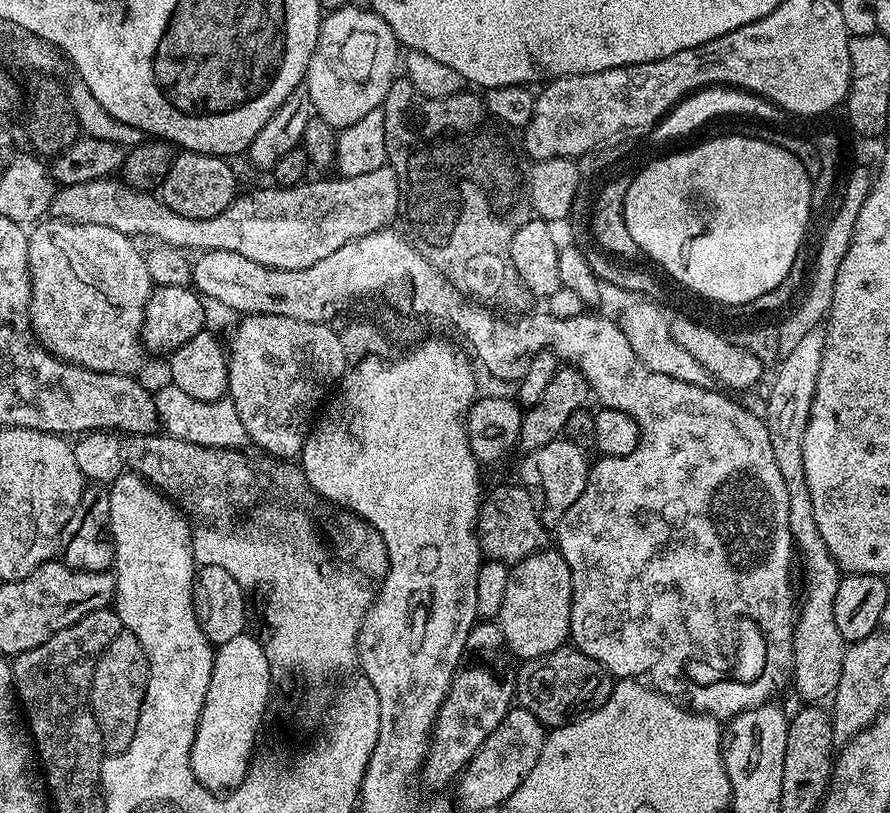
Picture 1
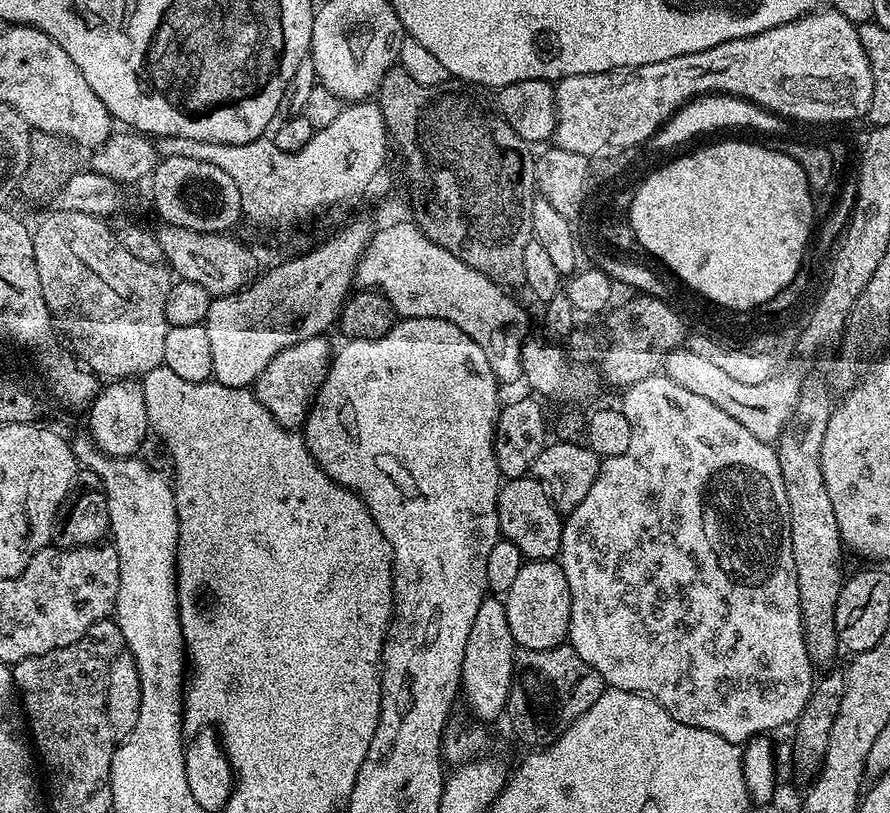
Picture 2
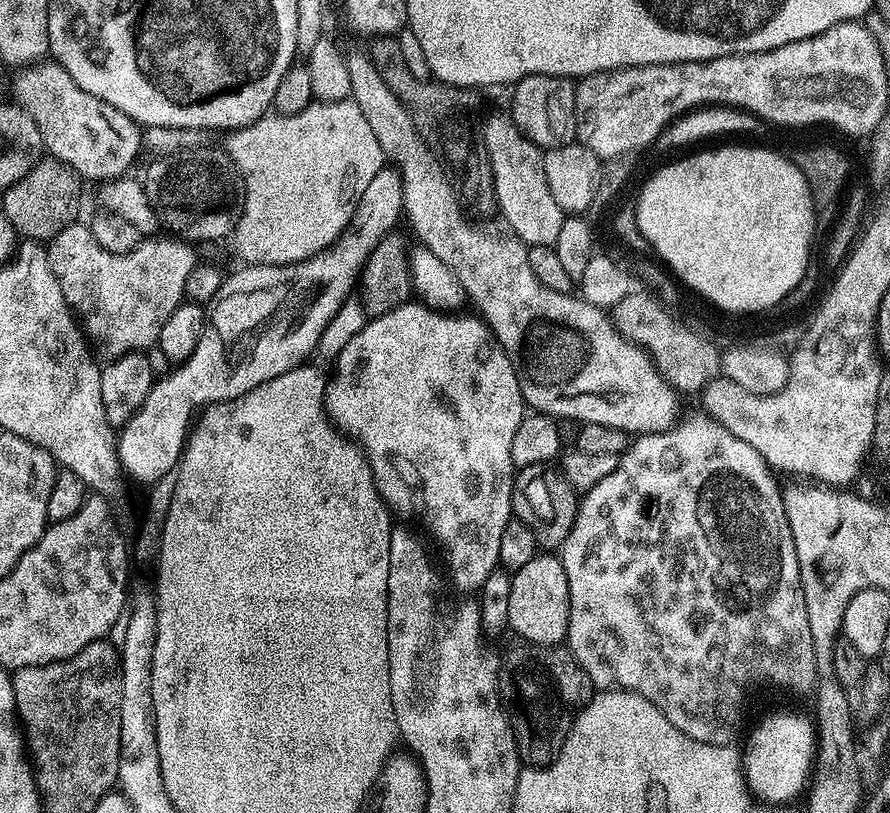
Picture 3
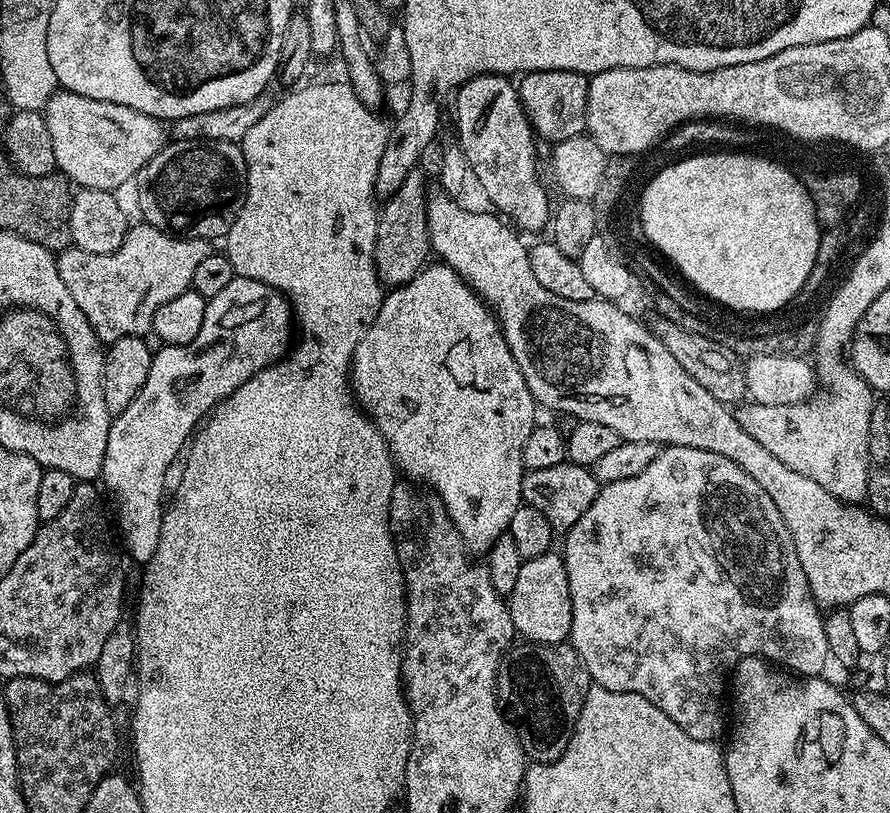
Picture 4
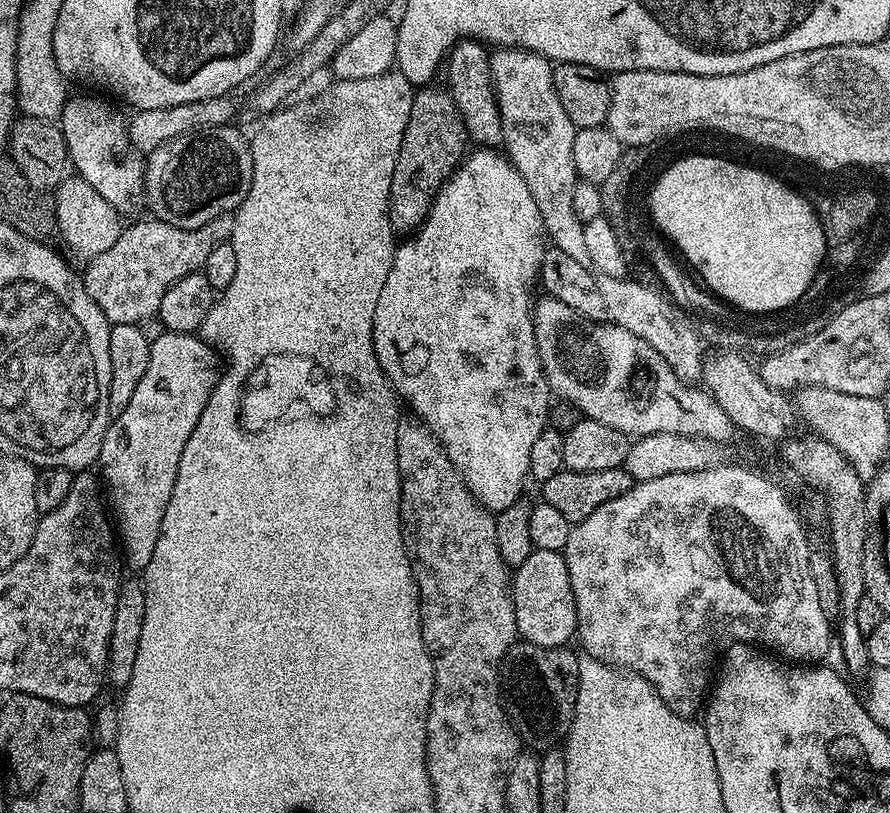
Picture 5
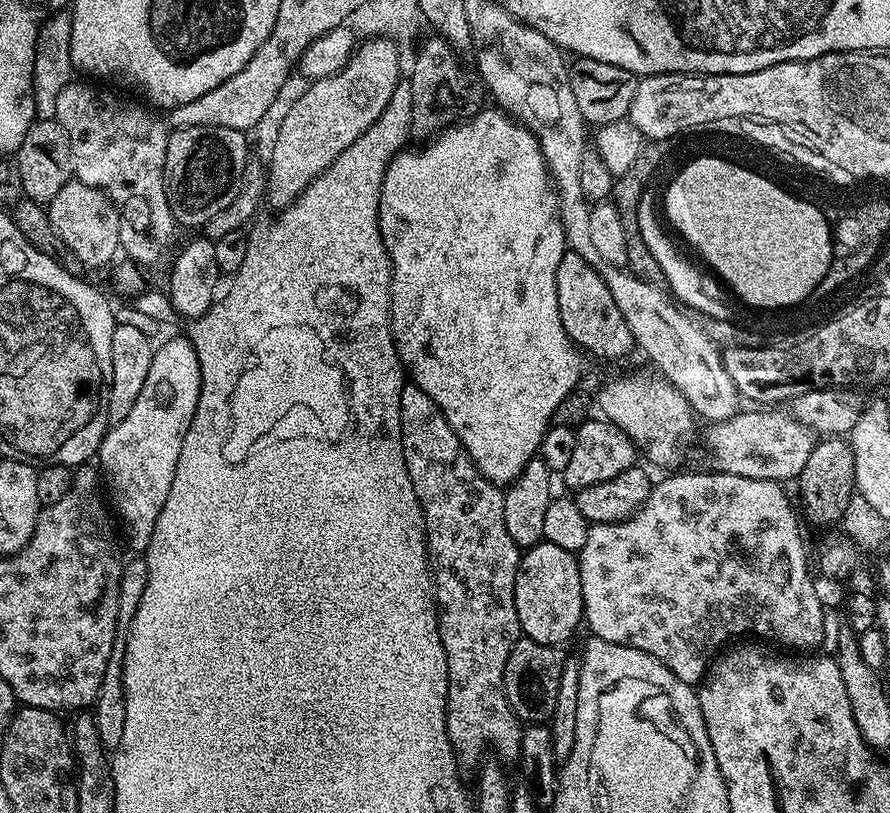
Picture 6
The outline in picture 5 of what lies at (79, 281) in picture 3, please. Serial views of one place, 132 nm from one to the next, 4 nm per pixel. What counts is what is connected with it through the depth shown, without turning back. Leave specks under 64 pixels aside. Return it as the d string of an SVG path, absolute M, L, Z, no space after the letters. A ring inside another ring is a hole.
M234 215L219 216L210 218L206 226L198 226L194 230L186 230L178 226L170 226L166 222L155 218L140 220L137 224L132 224L121 231L118 242L110 246L110 250L105 250L103 254L98 254L92 260L87 261L87 267L82 272L84 288L94 298L98 310L108 320L109 325L114 324L140 324L142 318L150 318L159 313L162 306L162 294L178 278L182 278L191 272L199 272L204 267L206 257L218 246L229 243L234 230Z

